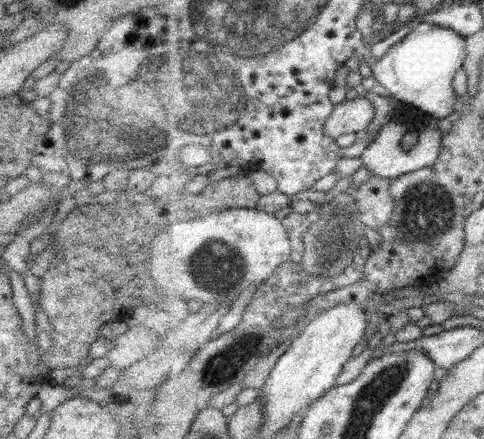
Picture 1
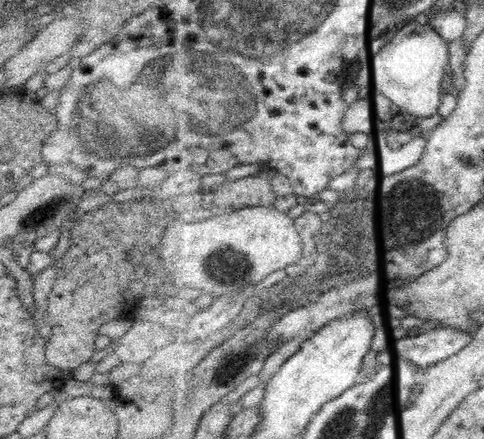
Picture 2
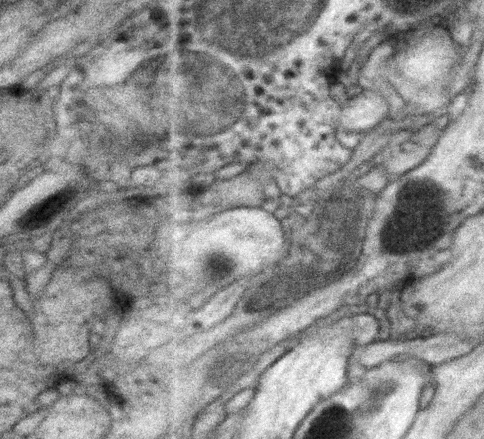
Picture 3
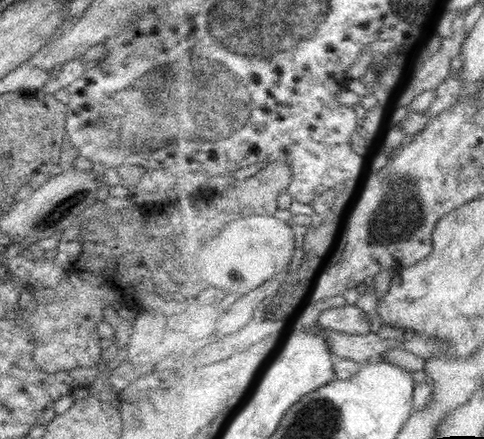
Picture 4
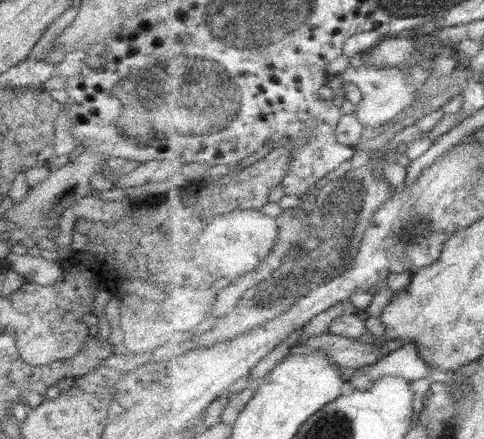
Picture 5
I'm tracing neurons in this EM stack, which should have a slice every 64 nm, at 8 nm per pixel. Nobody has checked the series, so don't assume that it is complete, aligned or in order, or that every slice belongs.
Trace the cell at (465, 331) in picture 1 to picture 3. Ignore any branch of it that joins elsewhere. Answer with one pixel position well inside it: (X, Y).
(436, 349)

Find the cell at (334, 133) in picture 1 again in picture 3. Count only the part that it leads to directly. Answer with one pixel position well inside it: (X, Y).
(369, 109)

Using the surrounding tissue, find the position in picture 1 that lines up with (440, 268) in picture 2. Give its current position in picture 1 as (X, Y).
(453, 268)

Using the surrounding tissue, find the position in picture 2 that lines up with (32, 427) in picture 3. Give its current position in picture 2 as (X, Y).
(37, 427)

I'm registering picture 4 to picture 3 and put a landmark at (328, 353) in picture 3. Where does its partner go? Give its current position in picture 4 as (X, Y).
(313, 344)

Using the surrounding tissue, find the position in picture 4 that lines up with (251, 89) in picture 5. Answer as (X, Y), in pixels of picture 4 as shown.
(259, 94)

